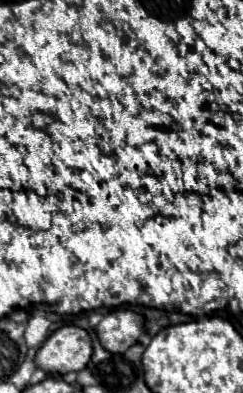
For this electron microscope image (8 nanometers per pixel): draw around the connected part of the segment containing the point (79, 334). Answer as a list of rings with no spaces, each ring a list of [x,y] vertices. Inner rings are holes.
[[[64,325],[56,329],[36,353],[36,363],[52,375],[80,371],[92,357],[92,339],[86,329],[78,325]]]

